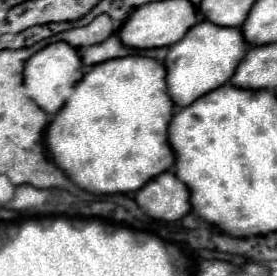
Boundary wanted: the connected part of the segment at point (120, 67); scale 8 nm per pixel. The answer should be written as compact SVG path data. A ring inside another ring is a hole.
M143 55L109 59L87 69L75 93L51 119L44 133L48 155L89 193L131 193L175 165L167 127L175 103L163 83L163 63Z

